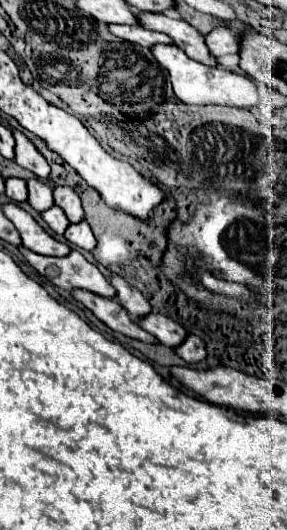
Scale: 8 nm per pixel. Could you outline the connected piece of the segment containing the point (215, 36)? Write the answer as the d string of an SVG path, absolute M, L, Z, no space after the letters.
M217 27L213 29L211 33L205 35L205 43L209 45L209 51L215 55L215 57L223 57L227 53L237 53L239 49L239 39L237 39L237 33L235 31L229 31L225 27Z

